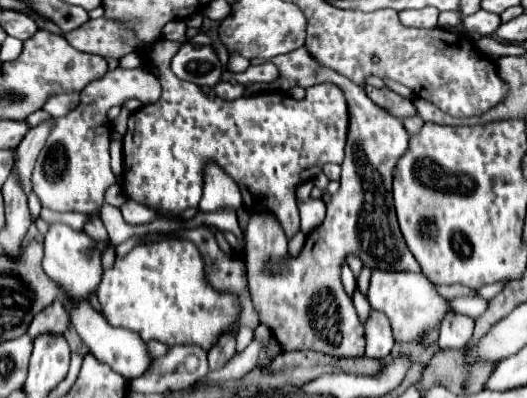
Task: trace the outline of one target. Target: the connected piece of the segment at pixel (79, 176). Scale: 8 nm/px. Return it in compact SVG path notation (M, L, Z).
M115 69L109 71L103 79L89 83L83 91L81 91L81 101L77 105L77 109L73 109L71 113L67 113L65 117L59 117L51 135L47 137L45 147L41 149L33 175L31 175L31 183L33 183L33 191L35 195L41 199L43 207L49 207L53 211L79 211L79 213L95 213L99 211L99 207L105 201L105 191L117 183L117 177L113 175L111 167L109 167L109 139L111 139L111 123L109 123L109 109L113 105L123 105L123 101L127 99L139 99L139 101L147 101L147 103L155 103L159 101L161 95L161 87L159 87L159 79L155 79L153 73L149 73L147 69Z

